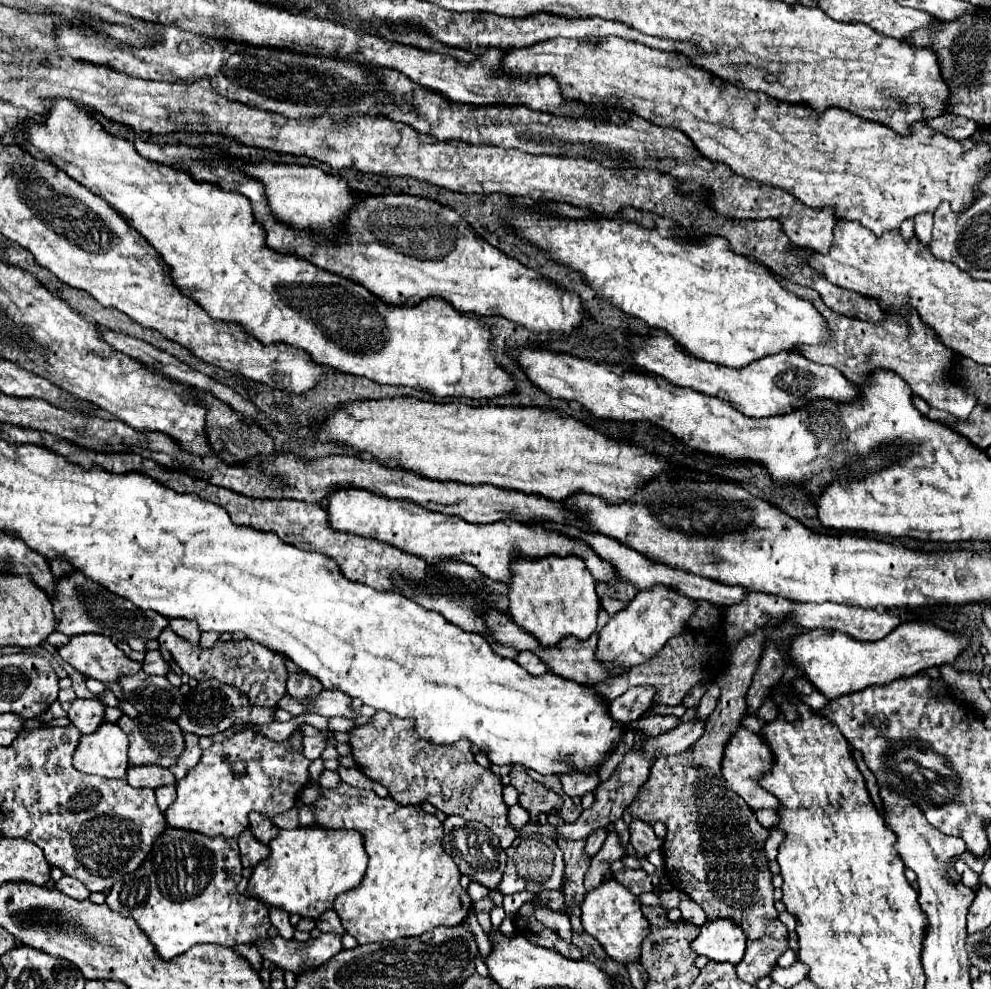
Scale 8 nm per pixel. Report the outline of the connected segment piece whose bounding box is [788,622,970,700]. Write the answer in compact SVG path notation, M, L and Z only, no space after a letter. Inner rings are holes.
M904 622L894 628L886 638L876 642L858 642L838 630L810 630L798 634L788 644L788 654L804 676L818 688L828 700L842 694L858 692L868 686L882 686L898 678L914 676L932 666L952 664L966 648L970 638L956 632L946 632L926 622Z

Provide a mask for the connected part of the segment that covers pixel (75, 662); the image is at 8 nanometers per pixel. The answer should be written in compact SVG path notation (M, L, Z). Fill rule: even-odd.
M78 634L78 638L70 638L66 646L60 646L58 654L80 674L100 682L116 682L118 676L136 674L142 668L102 634Z

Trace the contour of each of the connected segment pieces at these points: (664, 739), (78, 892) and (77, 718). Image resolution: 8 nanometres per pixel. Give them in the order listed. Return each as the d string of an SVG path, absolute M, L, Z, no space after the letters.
M694 718L690 722L682 722L674 730L670 730L658 738L650 738L650 742L646 742L644 750L654 756L678 754L678 752L686 750L686 746L692 746L704 734L704 730L706 730L704 726L706 726L706 720L700 720L700 718Z
M64 876L60 882L56 882L56 890L64 892L66 896L76 898L76 900L86 900L90 896L90 890L86 890L86 886L82 886L82 882L78 882L70 876Z
M98 698L74 700L68 710L68 718L82 734L90 734L104 722L104 710L106 706Z

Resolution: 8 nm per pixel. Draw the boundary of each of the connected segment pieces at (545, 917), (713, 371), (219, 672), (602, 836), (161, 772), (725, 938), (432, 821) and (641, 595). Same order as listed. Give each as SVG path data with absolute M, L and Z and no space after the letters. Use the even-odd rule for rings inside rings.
M534 906L534 914L536 914L536 920L542 922L546 928L554 930L560 938L564 938L566 942L570 942L572 938L572 928L570 928L570 918L562 912L554 912L550 910L548 906Z
M654 330L648 342L644 342L642 346L634 346L634 360L644 370L666 378L676 386L692 388L700 394L720 398L732 404L742 414L754 418L790 414L796 408L802 408L804 404L820 398L850 404L860 396L858 386L844 378L840 370L836 370L834 366L816 364L804 358L800 352L772 354L770 358L762 358L762 362L754 362L754 366L746 366L746 370L726 370L726 366L714 366L714 362L690 356L664 330Z
M164 628L160 638L160 646L172 652L174 662L186 672L190 678L196 680L206 680L206 678L218 678L220 682L232 684L238 690L242 690L250 702L258 706L276 706L278 698L286 694L286 678L288 670L284 666L284 658L280 660L280 654L274 650L252 642L252 640L242 640L242 642L222 642L218 640L212 648L204 648L200 644L186 642L184 638L178 638L170 628Z
M598 830L598 834L590 834L590 836L586 838L586 848L584 848L584 852L586 852L590 858L596 856L598 850L600 850L600 846L604 844L604 840L606 840L606 830Z
M140 766L128 768L128 784L134 788L160 788L168 784L176 784L176 778L170 770L162 766Z
M716 918L702 924L692 946L698 956L708 956L714 962L738 964L744 958L746 934L730 918Z
M340 784L334 790L322 790L322 796L312 804L316 814L316 824L324 828L348 828L360 830L364 834L364 848L370 856L370 864L362 884L348 894L340 894L334 902L334 910L342 920L342 926L352 934L358 944L396 940L404 936L420 936L434 930L436 926L454 926L468 918L472 910L472 900L468 892L460 886L460 872L454 860L442 848L442 822L422 810L420 804L404 806L394 802L394 798L380 798L374 790L360 790L348 784Z
M656 584L652 588L640 590L636 598L618 614L614 614L608 624L600 630L598 640L598 658L604 662L604 666L638 666L642 662L648 662L654 658L658 650L668 642L668 638L674 638L682 634L688 628L690 616L696 612L698 600L688 598L680 594L676 588Z

